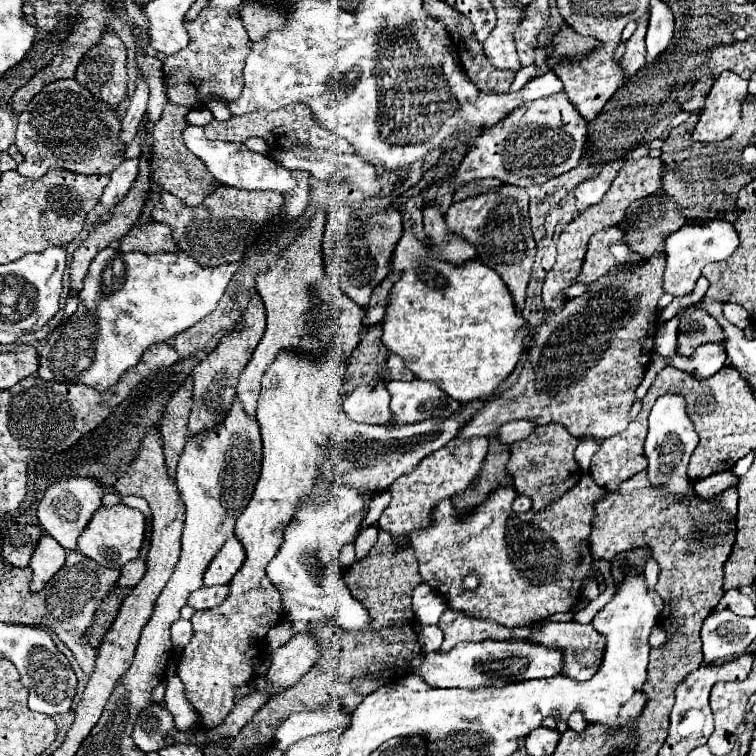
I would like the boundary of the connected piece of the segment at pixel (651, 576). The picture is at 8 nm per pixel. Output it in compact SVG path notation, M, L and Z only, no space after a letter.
M648 557L648 563L644 567L644 577L646 577L646 583L650 587L656 585L656 579L658 579L658 563L656 563L654 557Z

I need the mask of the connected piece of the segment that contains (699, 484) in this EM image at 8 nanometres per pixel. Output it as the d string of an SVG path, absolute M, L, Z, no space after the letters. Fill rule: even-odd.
M724 471L724 473L716 473L716 475L696 481L694 491L700 499L712 499L712 497L720 495L724 489L736 487L736 485L738 485L738 477L732 471Z

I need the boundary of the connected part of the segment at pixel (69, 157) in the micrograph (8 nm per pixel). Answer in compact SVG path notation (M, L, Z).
M60 79L46 85L18 117L16 145L24 155L18 173L28 179L40 179L50 169L66 169L80 175L112 173L124 161L120 141L122 121L118 107L96 99L76 79Z

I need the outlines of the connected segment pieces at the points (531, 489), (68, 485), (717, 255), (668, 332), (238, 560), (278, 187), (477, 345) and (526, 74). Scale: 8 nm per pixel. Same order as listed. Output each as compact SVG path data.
M560 423L540 425L534 429L532 435L512 445L508 471L512 475L518 495L528 495L534 501L532 505L534 511L544 509L550 501L554 501L564 491L574 487L576 481L580 479L580 469L574 461L576 445L578 445L578 439L574 439Z
M70 477L60 483L50 485L44 491L44 497L38 505L38 521L44 527L46 533L50 533L66 551L76 549L80 533L86 529L88 521L94 517L94 513L102 507L104 487L92 479L92 477Z
M710 219L710 221L686 221L678 231L666 237L666 271L664 271L664 293L674 297L690 295L696 287L696 279L700 277L700 269L710 261L722 261L736 251L740 237L732 223L724 219Z
M674 317L672 321L664 323L656 330L654 335L654 351L662 356L672 357L676 355L676 335L678 335L678 321L680 317Z
M230 537L218 551L218 555L212 559L208 571L204 573L204 585L212 587L230 583L232 575L236 575L238 569L242 567L244 559L246 559L244 545L236 537Z
M188 127L184 131L184 141L186 147L206 163L208 171L226 187L238 187L238 189L270 189L278 191L284 197L284 211L286 213L304 213L308 205L308 195L312 189L312 175L304 171L288 171L276 163L272 163L266 155L256 155L246 151L244 145L232 145L232 143L222 143L222 141L210 141L204 135L202 127Z
M408 211L402 213L404 233L390 261L390 271L400 273L400 281L394 283L386 301L382 343L388 351L400 355L406 367L418 379L440 385L440 389L444 389L452 399L460 403L494 397L498 393L500 383L512 373L522 355L522 347L528 337L528 331L524 331L526 321L516 313L512 295L508 293L504 281L494 273L494 269L486 267L480 261L464 261L462 265L454 265L430 257L432 253L428 245L416 239L416 235L412 233L412 221Z
M528 65L528 67L522 67L520 71L518 71L518 75L516 75L516 79L514 79L514 83L510 85L510 93L512 91L518 91L518 89L522 89L532 77L534 77L534 73L536 73L536 67L534 65Z

